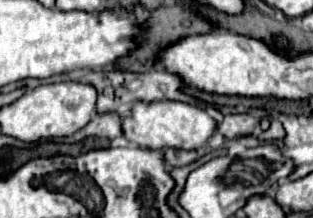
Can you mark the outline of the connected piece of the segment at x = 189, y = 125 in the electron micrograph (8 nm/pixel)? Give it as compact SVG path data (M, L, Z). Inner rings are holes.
M158 100L158 102L138 102L132 106L130 110L130 116L126 116L122 120L122 134L126 140L134 142L136 146L140 148L154 148L154 150L160 150L164 146L170 146L170 148L184 148L184 150L190 150L190 148L202 148L208 138L212 136L214 132L214 124L216 120L210 118L202 108L194 106L194 104L186 104L186 102L176 102L176 100Z

